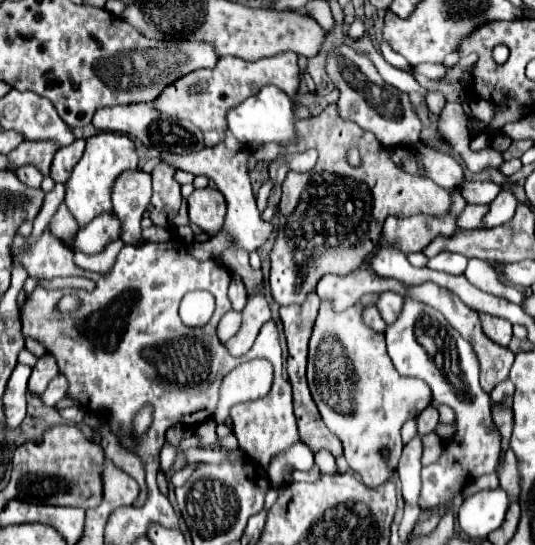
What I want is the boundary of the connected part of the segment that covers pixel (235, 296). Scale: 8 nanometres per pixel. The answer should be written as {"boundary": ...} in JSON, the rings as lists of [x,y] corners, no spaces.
{"boundary":[[[233,274],[233,282],[229,286],[229,298],[233,302],[233,310],[243,310],[247,304],[247,290],[241,278],[237,278],[237,274]]]}

